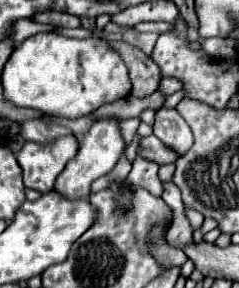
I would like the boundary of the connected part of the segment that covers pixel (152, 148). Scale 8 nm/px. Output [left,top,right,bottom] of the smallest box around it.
[137,135,177,165]

